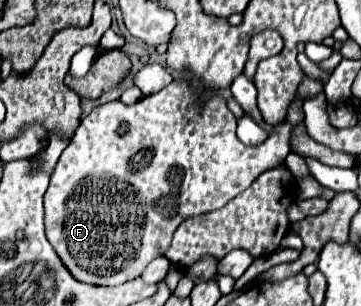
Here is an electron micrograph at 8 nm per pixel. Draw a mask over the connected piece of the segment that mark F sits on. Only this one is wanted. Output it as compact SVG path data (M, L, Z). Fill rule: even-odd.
M171 82L169 86L165 86L161 92L157 94L151 94L151 96L145 96L141 102L137 104L123 104L121 100L113 100L113 102L105 102L105 104L99 104L91 110L91 114L87 118L83 118L83 122L79 124L69 148L65 148L65 152L61 154L59 162L57 162L57 170L51 174L51 184L45 192L45 234L47 234L47 240L51 242L51 246L55 248L55 252L59 254L61 262L67 266L67 270L73 274L73 278L77 278L79 282L85 282L85 284L103 284L103 286L117 286L117 284L123 284L127 280L133 280L133 278L139 278L141 272L145 270L145 266L157 258L157 256L163 256L171 244L171 238L173 238L173 232L177 230L177 226L185 220L185 218L191 218L191 216L199 216L199 214L207 214L207 212L213 212L213 210L219 210L221 206L225 206L233 196L237 196L239 192L247 190L251 186L251 182L265 170L271 170L271 168L277 168L279 164L285 162L285 156L289 154L289 124L279 124L275 126L275 132L257 148L249 148L249 146L243 146L243 142L239 142L237 134L235 134L235 126L237 126L237 120L235 116L231 114L231 110L227 108L225 100L215 96L211 98L207 104L199 106L197 104L197 96L191 92L189 84L187 82ZM121 122L129 122L129 132L119 136L117 134L117 128ZM107 186L111 186L111 206L105 204L105 198L107 198Z

